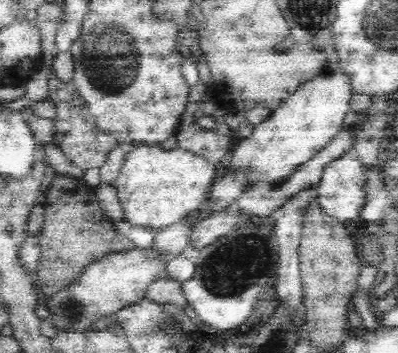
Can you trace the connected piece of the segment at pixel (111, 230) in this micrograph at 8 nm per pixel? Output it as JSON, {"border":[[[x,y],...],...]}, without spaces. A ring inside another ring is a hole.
{"border":[[[57,176],[44,197],[44,225],[37,236],[41,247],[40,264],[35,280],[42,300],[49,300],[49,296],[55,296],[61,288],[73,284],[87,265],[107,255],[129,250],[133,243],[115,232],[116,226],[99,208],[95,190],[91,190],[83,179],[69,180]]]}

